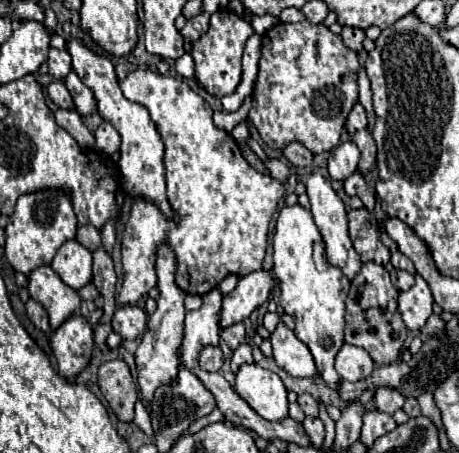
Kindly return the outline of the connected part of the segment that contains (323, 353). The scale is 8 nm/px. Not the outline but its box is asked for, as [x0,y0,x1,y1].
[274,205,350,389]

